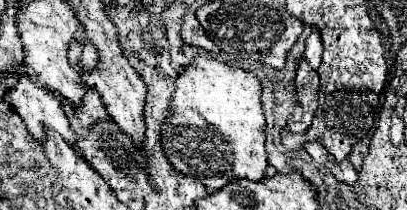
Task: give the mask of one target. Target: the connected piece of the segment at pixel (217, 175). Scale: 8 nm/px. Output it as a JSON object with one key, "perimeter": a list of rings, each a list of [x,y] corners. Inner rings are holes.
{"perimeter":[[[200,54],[176,78],[170,116],[162,122],[162,140],[168,142],[164,152],[174,170],[202,182],[208,192],[216,192],[238,178],[264,178],[264,168],[268,166],[264,128],[256,74]]]}

